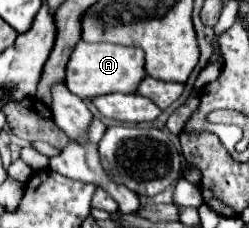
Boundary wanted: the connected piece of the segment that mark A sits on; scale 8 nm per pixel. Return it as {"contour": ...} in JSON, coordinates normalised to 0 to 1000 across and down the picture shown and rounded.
{"contour":[[[317,180],[269,276],[261,364],[277,399],[325,417],[325,434],[373,434],[430,408],[542,408],[574,338],[582,338],[582,259],[558,206]]]}

